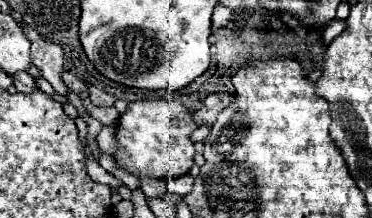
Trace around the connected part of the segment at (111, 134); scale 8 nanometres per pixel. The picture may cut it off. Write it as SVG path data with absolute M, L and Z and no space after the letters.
M104 126L102 128L102 132L100 132L100 136L98 136L98 144L100 144L100 148L106 152L106 154L110 154L110 156L114 156L114 144L116 142L116 128L114 126Z

